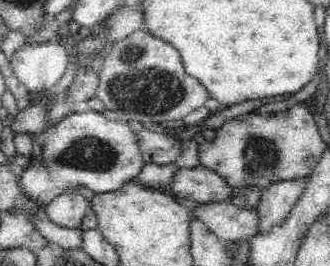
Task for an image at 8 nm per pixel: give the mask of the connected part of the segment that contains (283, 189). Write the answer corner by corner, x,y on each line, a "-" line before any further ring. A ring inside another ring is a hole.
280,181
270,185
264,193
257,207
260,215
258,229
254,236
267,234
274,226
281,224
292,211
293,205
302,197
306,181

